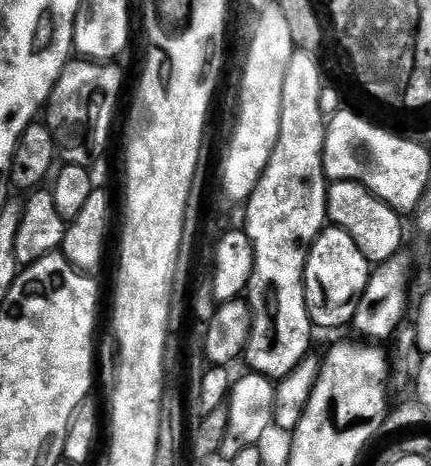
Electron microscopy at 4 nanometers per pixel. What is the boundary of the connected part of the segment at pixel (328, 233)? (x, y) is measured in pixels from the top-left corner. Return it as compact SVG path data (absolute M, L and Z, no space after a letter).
M327 226L310 250L306 266L306 304L311 324L318 327L342 327L353 320L358 299L370 283L372 263L363 251L363 245L344 228Z

